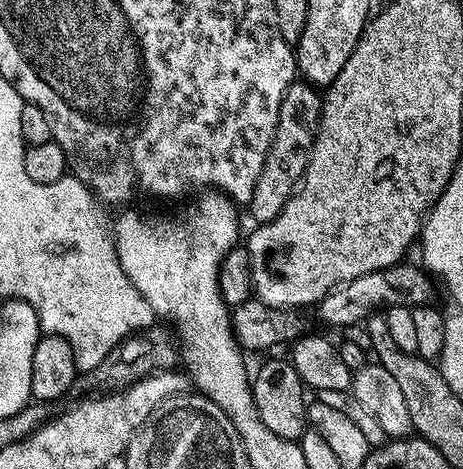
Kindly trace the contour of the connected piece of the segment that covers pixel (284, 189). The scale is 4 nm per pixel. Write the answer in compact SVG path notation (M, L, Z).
M295 81L283 93L283 101L279 105L279 117L275 125L275 133L263 167L259 169L259 179L255 181L255 189L251 193L251 201L247 211L254 220L254 224L270 223L287 205L292 197L305 166L309 160L309 151L313 147L313 132L317 130L317 118L321 115L321 100L318 88L304 82Z

